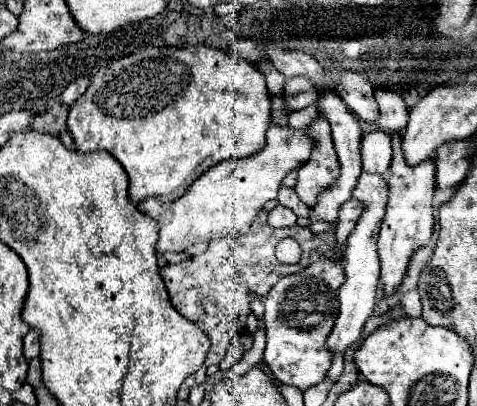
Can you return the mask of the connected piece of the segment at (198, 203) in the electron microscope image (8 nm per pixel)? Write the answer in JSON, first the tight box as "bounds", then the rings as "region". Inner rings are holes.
{"bounds":[137,124,313,252],"region":[[[271,124],[267,130],[267,144],[261,152],[243,158],[243,160],[227,160],[227,162],[219,162],[217,166],[209,168],[201,178],[197,178],[193,182],[193,186],[185,192],[185,196],[181,196],[175,202],[159,202],[157,198],[147,198],[143,202],[137,204],[139,212],[151,216],[157,224],[159,224],[159,242],[157,242],[157,252],[183,252],[185,248],[189,248],[191,244],[203,242],[203,240],[211,240],[211,238],[219,238],[219,236],[233,236],[233,234],[245,234],[249,230],[249,226],[253,224],[253,220],[257,218],[257,214],[263,210],[265,202],[277,198],[279,186],[283,182],[283,178],[295,170],[297,166],[303,166],[309,156],[311,156],[311,146],[313,146],[313,138],[309,136],[309,128],[289,128],[289,126],[277,126]]]}

